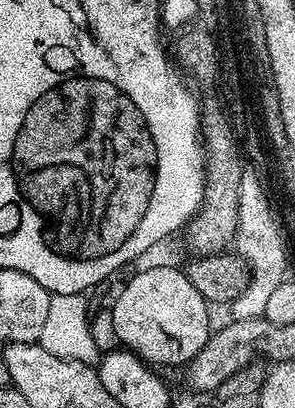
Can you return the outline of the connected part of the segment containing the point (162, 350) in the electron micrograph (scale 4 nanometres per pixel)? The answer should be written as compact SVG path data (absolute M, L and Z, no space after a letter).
M153 265L137 273L125 285L125 290L113 301L113 333L120 344L154 367L189 364L207 343L210 302L195 291L184 268L173 265Z

